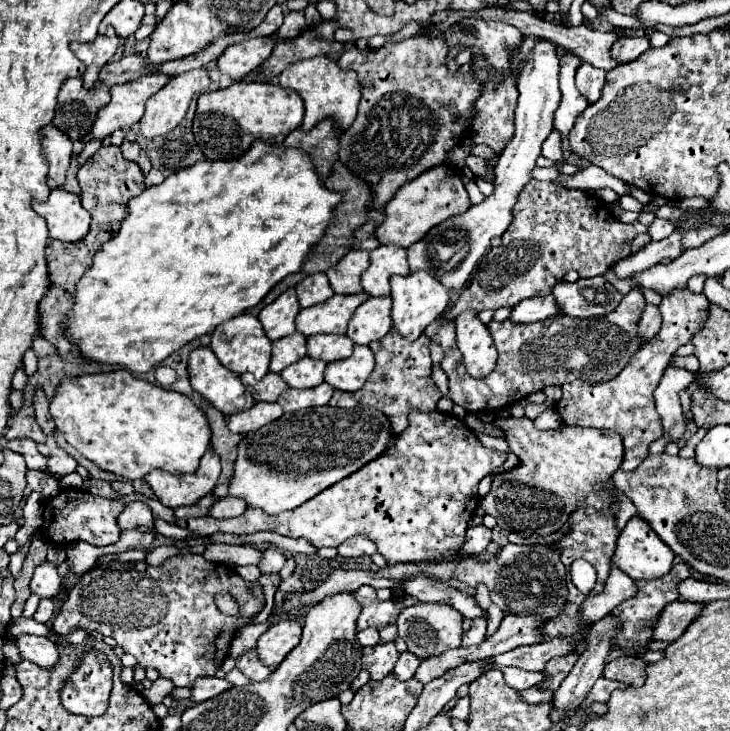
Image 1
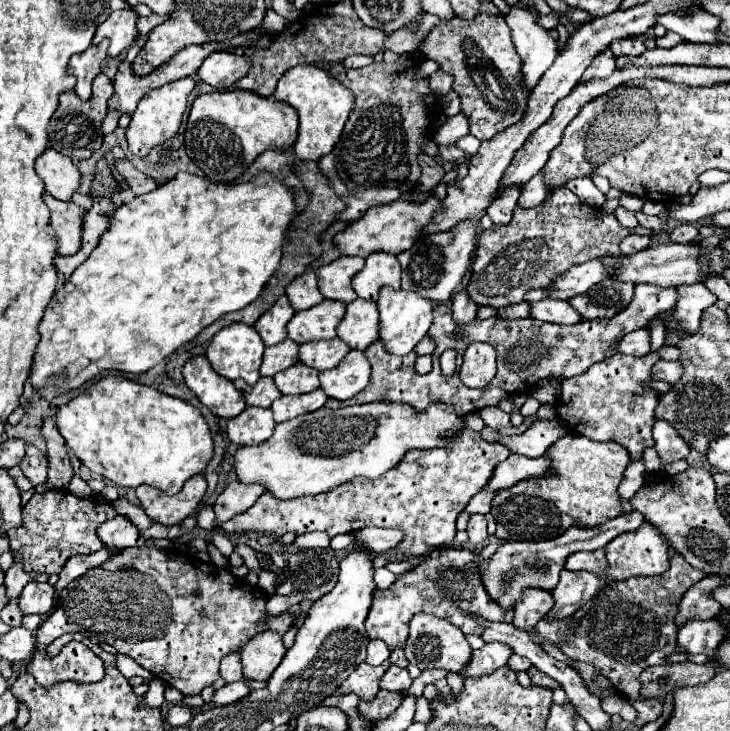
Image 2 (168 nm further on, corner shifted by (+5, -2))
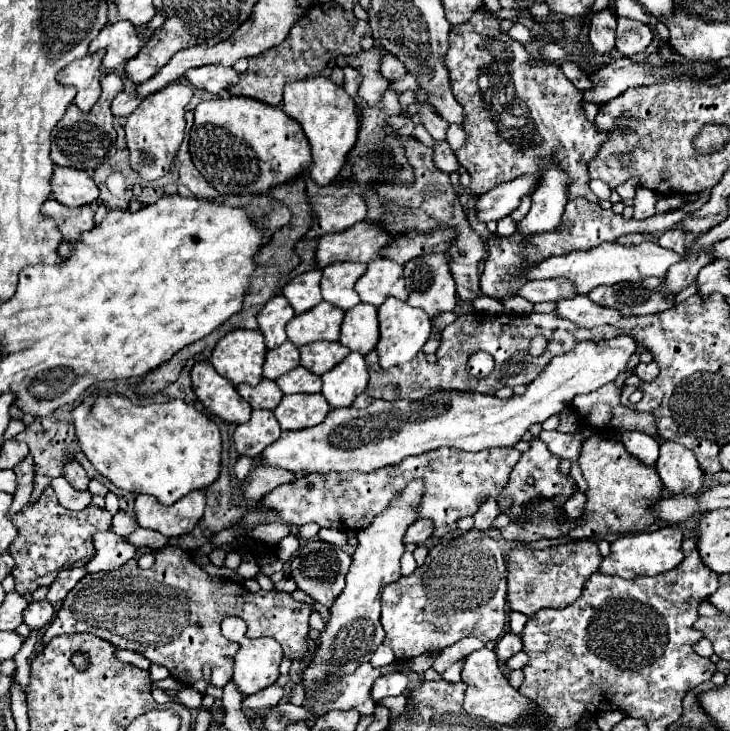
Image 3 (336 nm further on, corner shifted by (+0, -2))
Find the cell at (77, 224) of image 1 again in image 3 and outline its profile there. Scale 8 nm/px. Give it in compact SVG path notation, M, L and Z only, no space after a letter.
M47 199L43 203L43 213L53 217L57 221L59 231L63 233L63 241L59 245L59 255L63 259L67 259L73 251L73 245L79 241L79 237L85 231L91 231L95 227L93 221L93 211L91 207L65 207L63 203L59 203L57 199Z

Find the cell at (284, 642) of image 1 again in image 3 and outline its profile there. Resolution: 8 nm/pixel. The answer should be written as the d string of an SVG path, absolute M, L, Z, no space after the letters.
M271 637L245 639L235 655L233 681L243 695L273 685L279 677L279 663L283 659L281 645Z

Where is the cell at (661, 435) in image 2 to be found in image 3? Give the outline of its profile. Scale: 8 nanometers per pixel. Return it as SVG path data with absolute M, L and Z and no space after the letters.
M661 443L661 455L655 463L655 471L671 495L699 493L703 485L703 471L695 459L695 453L681 443Z

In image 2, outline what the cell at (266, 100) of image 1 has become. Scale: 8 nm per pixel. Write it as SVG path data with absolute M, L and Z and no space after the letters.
M214 91L198 95L186 123L186 153L212 183L236 181L266 149L292 149L298 137L296 109L250 91Z

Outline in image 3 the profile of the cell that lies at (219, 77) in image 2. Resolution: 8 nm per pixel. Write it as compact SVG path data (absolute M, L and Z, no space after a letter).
M205 65L205 67L189 69L185 73L185 79L197 89L207 89L207 91L219 95L221 91L225 91L227 87L231 87L239 81L239 73L233 67Z

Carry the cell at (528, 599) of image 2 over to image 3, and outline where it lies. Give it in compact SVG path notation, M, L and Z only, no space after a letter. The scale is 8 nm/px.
M569 541L543 551L511 549L507 575L507 599L511 609L531 619L539 609L561 609L571 605L581 595L585 581L597 571L599 561L601 553L593 541Z

